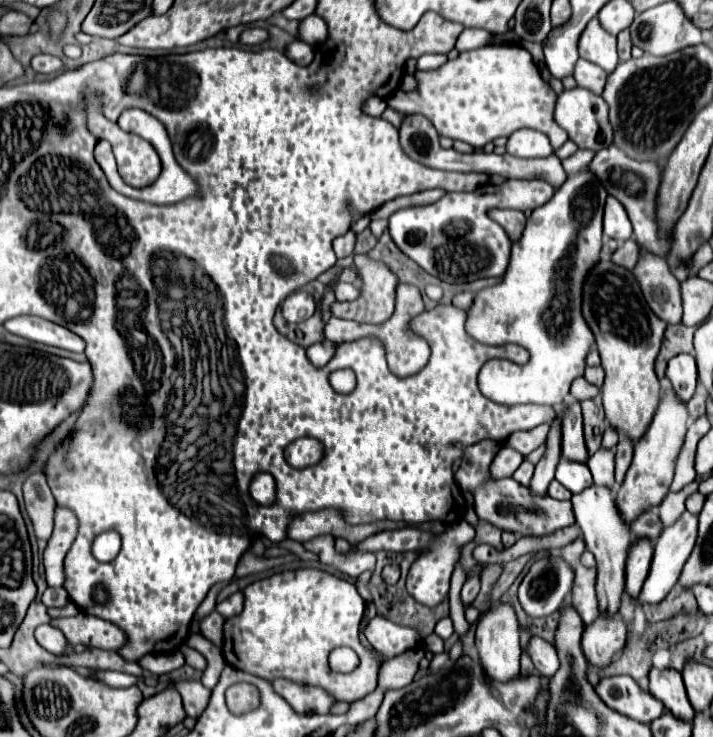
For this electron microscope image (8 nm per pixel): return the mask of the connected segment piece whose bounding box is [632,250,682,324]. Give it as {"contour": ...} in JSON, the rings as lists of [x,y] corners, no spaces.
{"contour":[[[642,250],[640,262],[632,272],[638,278],[652,312],[668,324],[678,324],[682,318],[680,282],[676,282],[668,264],[662,258]]]}

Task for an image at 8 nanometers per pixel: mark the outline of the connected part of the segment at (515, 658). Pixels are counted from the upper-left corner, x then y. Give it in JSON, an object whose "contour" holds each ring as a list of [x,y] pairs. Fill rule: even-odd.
{"contour":[[[500,604],[492,608],[488,614],[484,614],[478,620],[476,628],[476,650],[480,666],[484,668],[484,674],[492,682],[510,682],[520,672],[520,632],[518,632],[518,620],[514,610],[508,604]]]}

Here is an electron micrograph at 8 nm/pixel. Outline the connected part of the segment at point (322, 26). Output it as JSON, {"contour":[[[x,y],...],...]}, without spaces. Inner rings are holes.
{"contour":[[[312,14],[300,22],[300,38],[312,46],[322,44],[328,40],[328,24],[320,16]]]}

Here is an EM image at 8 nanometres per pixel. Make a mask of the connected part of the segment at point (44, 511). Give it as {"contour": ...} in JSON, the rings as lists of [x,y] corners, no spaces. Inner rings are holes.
{"contour":[[[34,472],[24,480],[23,497],[26,502],[26,512],[34,524],[36,536],[42,540],[48,540],[54,526],[56,502],[42,472]]]}

